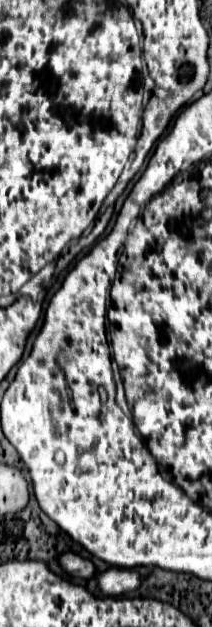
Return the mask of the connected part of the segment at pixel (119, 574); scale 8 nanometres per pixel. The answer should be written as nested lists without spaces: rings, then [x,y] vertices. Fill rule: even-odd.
[[[108,569],[98,577],[98,585],[106,595],[124,595],[140,587],[140,573],[132,569]]]

